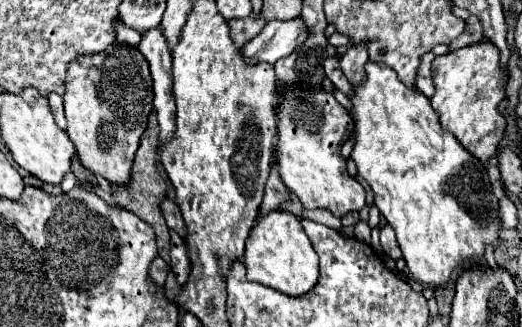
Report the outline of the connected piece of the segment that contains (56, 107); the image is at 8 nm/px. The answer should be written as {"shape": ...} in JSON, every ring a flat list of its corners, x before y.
{"shape":[[50,93,48,95,48,101,50,101,50,109,54,113,54,119,56,119,56,125,60,129,66,129,66,119,64,119,64,103,62,103,62,97,58,93]]}

